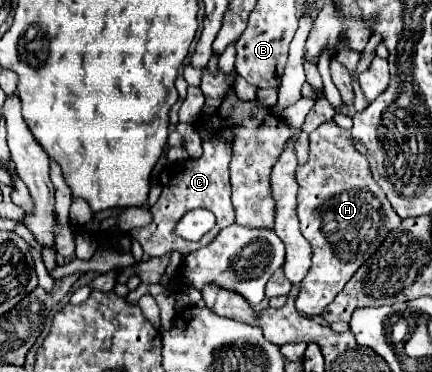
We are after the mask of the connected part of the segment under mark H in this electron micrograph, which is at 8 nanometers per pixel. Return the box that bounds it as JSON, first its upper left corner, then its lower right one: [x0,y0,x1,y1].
[296,120,402,316]

